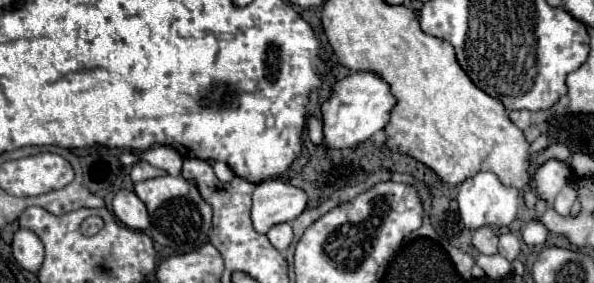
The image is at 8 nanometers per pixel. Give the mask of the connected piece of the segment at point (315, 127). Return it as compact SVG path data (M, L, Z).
M309 114L309 118L307 118L307 134L313 140L313 144L317 144L317 146L321 144L321 122L313 114Z

